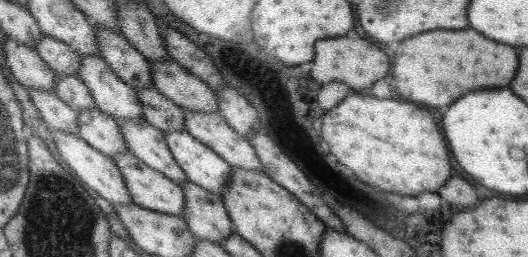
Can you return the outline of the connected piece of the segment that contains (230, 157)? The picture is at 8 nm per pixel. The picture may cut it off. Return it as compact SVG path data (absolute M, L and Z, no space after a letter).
M184 111L183 128L198 142L211 148L222 160L234 168L262 172L251 144L232 130L219 114Z

